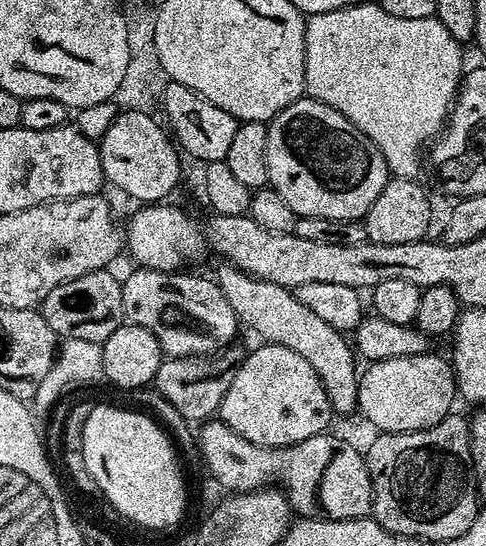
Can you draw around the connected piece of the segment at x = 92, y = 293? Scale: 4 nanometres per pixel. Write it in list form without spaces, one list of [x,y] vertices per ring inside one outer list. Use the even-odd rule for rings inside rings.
[[[103,269],[84,273],[84,277],[76,277],[76,281],[68,281],[64,285],[56,285],[52,293],[41,303],[40,310],[44,321],[54,330],[54,334],[62,339],[75,339],[76,341],[92,341],[93,343],[105,343],[112,333],[116,333],[118,327],[124,323],[124,297],[119,276],[113,275],[113,270]]]

